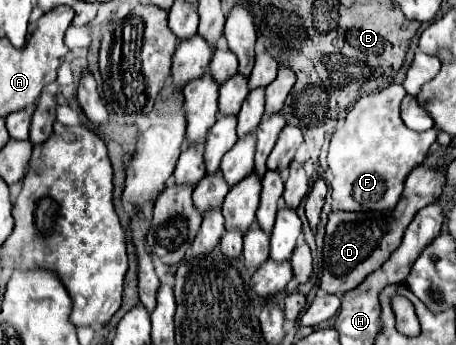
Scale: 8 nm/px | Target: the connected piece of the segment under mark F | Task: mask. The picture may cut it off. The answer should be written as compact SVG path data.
M389 85L379 93L361 97L347 113L345 125L331 135L327 165L333 175L331 195L335 209L341 211L389 211L397 205L405 177L421 165L431 143L437 139L437 129L413 131L399 115L405 91L401 85Z

